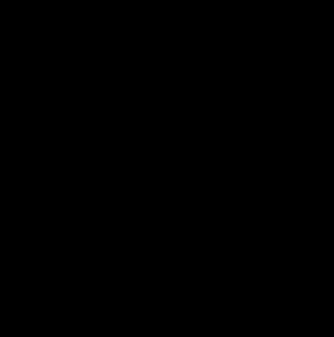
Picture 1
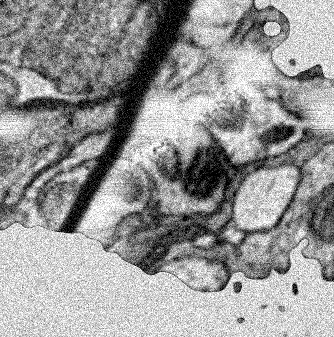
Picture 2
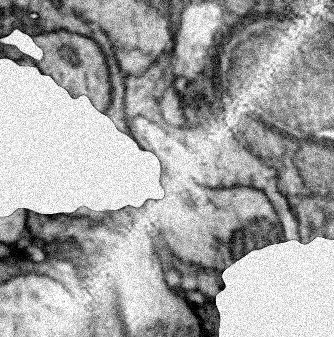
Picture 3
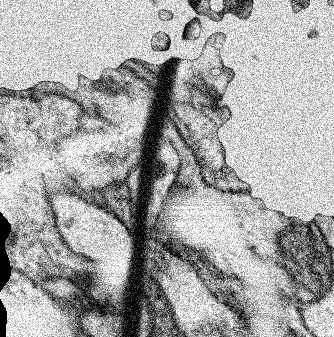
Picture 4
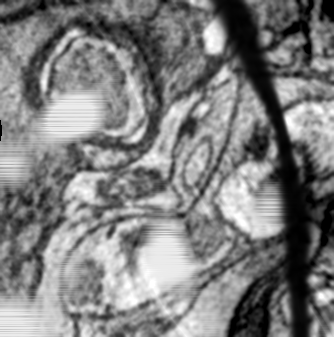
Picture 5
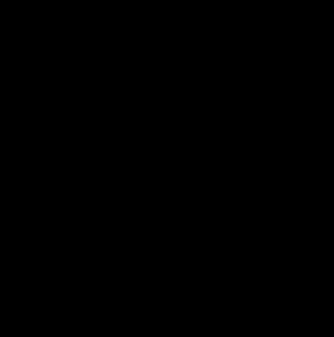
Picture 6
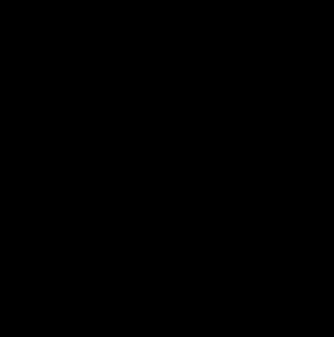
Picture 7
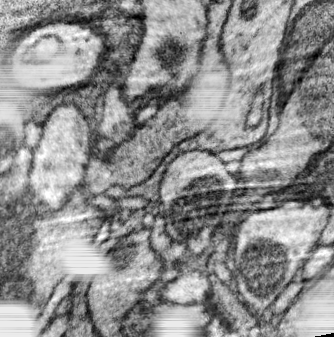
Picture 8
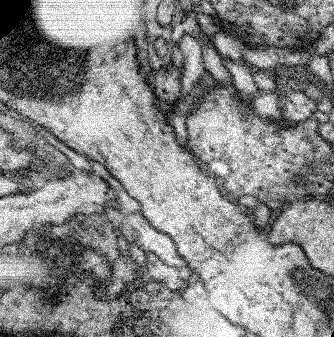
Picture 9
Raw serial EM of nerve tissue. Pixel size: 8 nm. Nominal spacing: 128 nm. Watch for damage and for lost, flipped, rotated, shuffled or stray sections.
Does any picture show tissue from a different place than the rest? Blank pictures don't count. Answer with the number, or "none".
9

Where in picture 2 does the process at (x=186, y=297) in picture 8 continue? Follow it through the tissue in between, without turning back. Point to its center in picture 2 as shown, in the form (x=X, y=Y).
(x=249, y=125)

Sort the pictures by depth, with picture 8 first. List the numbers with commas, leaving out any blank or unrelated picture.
8, 5, 4, 3, 2

